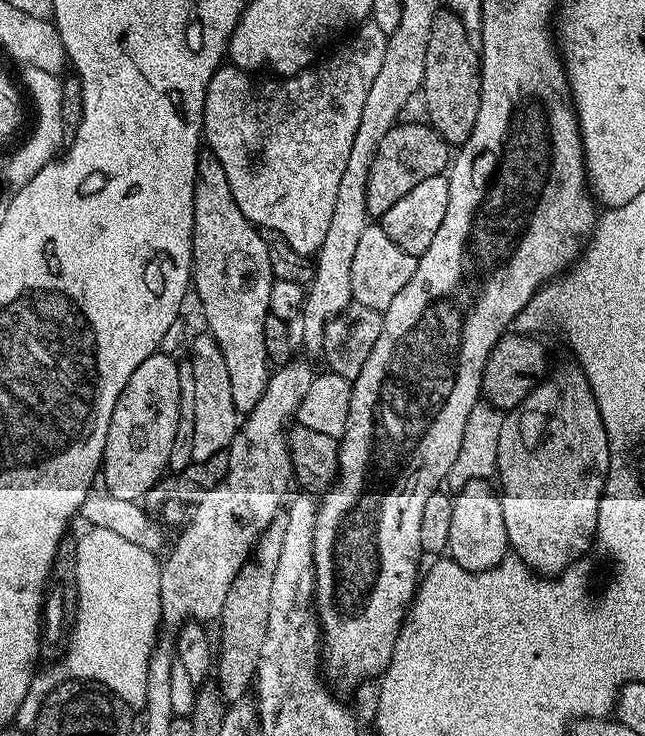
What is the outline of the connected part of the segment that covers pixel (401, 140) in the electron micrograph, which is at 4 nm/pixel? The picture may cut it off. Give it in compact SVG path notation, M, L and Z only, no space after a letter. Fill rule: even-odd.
M397 123L395 128L386 130L382 142L378 142L378 150L374 160L370 162L368 175L368 214L372 218L382 218L394 202L398 202L405 194L410 194L414 186L426 182L426 178L441 175L450 164L450 145L434 130L431 124Z

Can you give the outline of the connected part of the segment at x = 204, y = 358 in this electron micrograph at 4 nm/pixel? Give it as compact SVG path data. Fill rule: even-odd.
M207 334L192 340L190 363L194 370L194 446L193 461L208 460L214 454L225 451L236 436L238 413L234 406L234 396L230 394L230 376L222 350L218 350L216 339Z

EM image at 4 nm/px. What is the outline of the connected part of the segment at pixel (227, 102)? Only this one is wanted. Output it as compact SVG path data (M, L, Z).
M364 22L348 38L349 40L333 56L326 57L324 61L321 59L319 62L313 63L299 76L264 78L268 80L262 81L261 84L255 84L252 81L255 79L249 73L241 72L235 66L221 66L217 68L216 73L212 75L206 86L202 136L206 141L207 151L218 161L224 171L226 182L230 184L230 194L234 196L238 210L242 210L242 214L246 214L246 218L257 228L274 230L298 255L309 258L315 257L316 251L326 239L326 229L330 226L330 218L334 214L334 198L338 198L338 182L342 182L342 170L346 170L346 158L350 158L350 146L354 146L354 134L358 130L358 122L362 122L362 106L366 103L366 94L370 94L370 86L374 82L374 77L378 75L378 69L382 67L382 61L386 54L388 32L377 26L375 22Z

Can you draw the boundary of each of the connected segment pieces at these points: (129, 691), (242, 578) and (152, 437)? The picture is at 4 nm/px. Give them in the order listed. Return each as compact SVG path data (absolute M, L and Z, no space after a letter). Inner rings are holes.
M89 527L88 532L79 533L76 541L76 585L78 586L78 606L76 607L76 624L72 627L72 634L68 637L68 648L64 651L62 665L68 671L67 675L74 680L95 682L108 691L113 692L122 702L126 702L129 708L136 710L143 705L146 698L146 678L148 677L148 663L152 658L152 651L158 643L156 631L161 631L162 621L160 619L160 566L161 561L155 555L142 550L142 546L134 546L134 542L126 542L119 534L111 530Z
M273 520L260 533L254 555L240 567L226 594L226 603L218 617L220 644L218 640L218 651L214 656L214 680L225 701L243 700L253 687L262 642L266 639L266 622L270 618L270 586L274 586L274 570L278 570L278 557L282 554L285 535L284 520Z
M157 354L146 358L130 382L122 390L110 418L110 430L106 430L106 450L102 465L102 484L107 495L114 498L126 498L137 502L160 480L160 475L168 468L170 446L174 443L174 430L178 430L178 406L180 405L180 387L178 386L178 363L171 355Z

